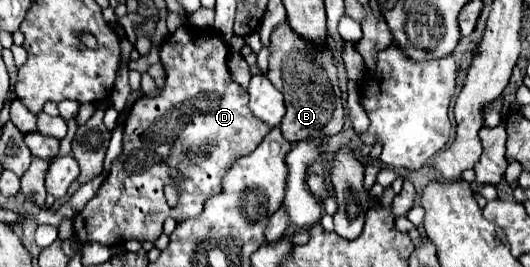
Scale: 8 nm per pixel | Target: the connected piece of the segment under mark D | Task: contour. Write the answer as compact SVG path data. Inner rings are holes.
M180 27L174 35L170 35L162 47L160 47L160 59L162 59L162 65L164 65L164 71L166 71L166 85L162 89L162 93L158 97L142 97L138 99L134 105L132 105L132 111L126 119L126 125L124 125L124 147L122 147L122 153L114 159L112 163L112 171L110 175L106 177L106 181L102 183L102 187L98 189L98 193L86 203L86 207L82 211L78 211L74 215L74 237L78 243L90 243L90 241L96 241L96 243L102 243L102 245L122 245L126 241L156 241L160 235L162 235L162 223L166 217L174 217L176 221L184 221L184 219L192 219L192 217L198 217L202 207L204 207L204 201L216 193L222 191L222 179L224 175L228 173L228 169L234 165L234 161L238 161L240 157L244 155L250 155L258 143L264 139L264 135L270 131L270 127L262 121L258 121L252 111L248 109L248 93L236 85L232 79L230 79L230 73L228 73L228 65L226 65L226 59L228 59L228 45L224 43L222 37L218 37L216 31L212 29L196 29L196 27ZM170 167L176 167L182 171L184 175L184 183L182 183L182 201L178 203L178 207L168 207L166 199L164 199L164 191L162 187L168 183L168 169Z

